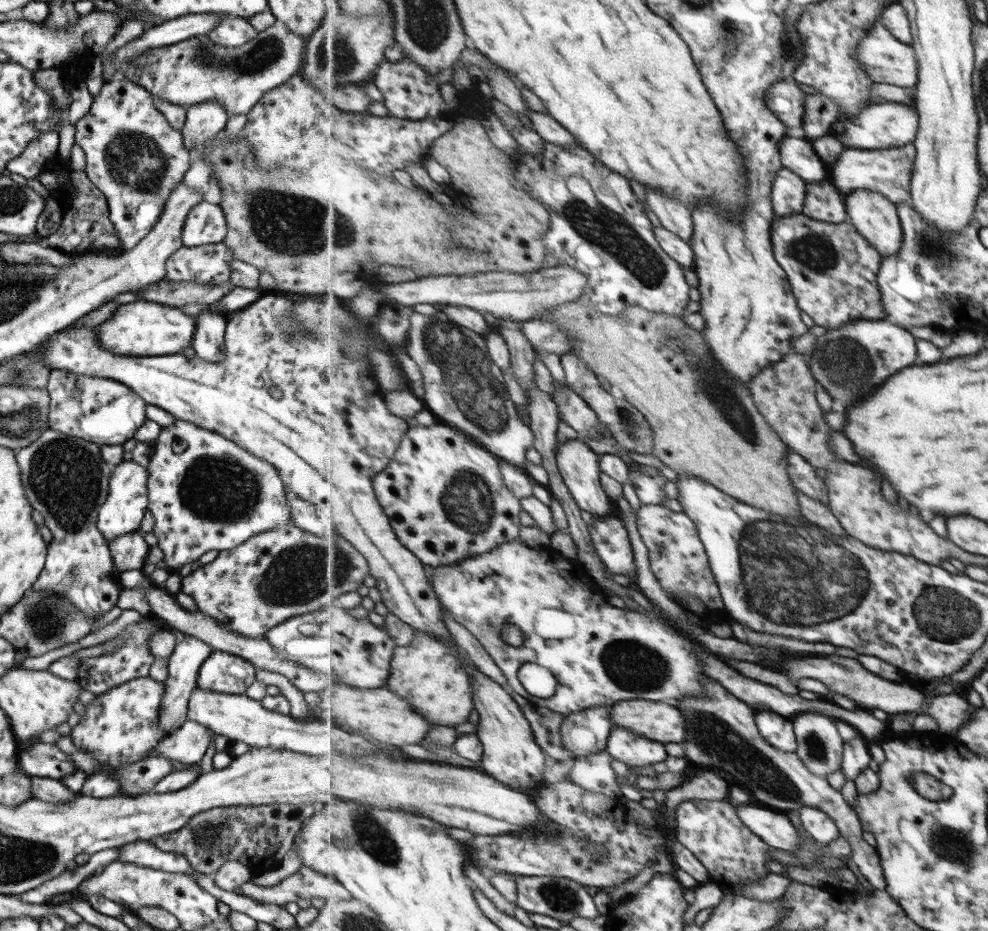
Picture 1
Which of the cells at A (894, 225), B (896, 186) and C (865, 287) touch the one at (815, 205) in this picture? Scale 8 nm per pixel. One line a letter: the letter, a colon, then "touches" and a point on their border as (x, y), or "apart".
A: touches (846, 208)
B: touches (836, 188)
C: touches (823, 220)

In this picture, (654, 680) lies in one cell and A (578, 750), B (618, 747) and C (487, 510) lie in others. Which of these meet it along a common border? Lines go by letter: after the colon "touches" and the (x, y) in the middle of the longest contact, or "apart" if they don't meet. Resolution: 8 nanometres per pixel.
A: touches (588, 707)
B: apart
C: touches (475, 555)

